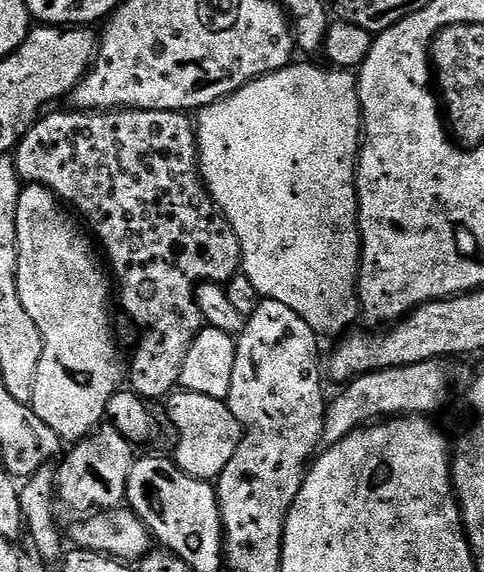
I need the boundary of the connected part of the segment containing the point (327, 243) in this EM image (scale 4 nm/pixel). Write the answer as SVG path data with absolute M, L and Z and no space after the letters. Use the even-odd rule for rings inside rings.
M302 62L299 66L288 65L283 70L277 70L275 74L262 74L256 80L244 84L244 88L232 92L227 98L203 106L197 111L198 173L202 176L202 183L206 185L210 199L228 220L228 224L232 224L232 232L236 232L236 240L240 240L241 273L252 282L257 297L276 300L276 304L285 304L287 308L292 308L292 312L296 312L296 316L300 316L300 320L304 320L304 324L308 324L308 328L312 328L315 334L323 339L334 337L337 339L345 335L354 326L353 322L359 321L360 318L356 283L358 264L362 257L362 238L358 235L356 167L363 136L362 105L358 99L358 80L351 71L322 66L309 66L308 63Z

